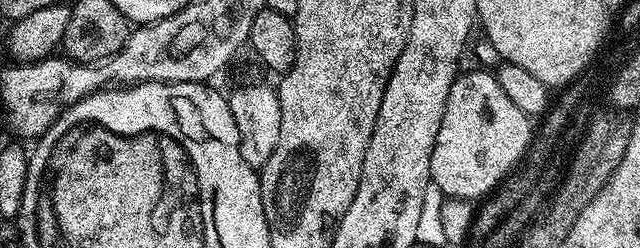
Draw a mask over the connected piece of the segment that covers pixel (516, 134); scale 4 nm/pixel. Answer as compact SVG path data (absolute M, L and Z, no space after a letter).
M478 69L475 73L459 72L458 78L452 83L452 91L448 91L448 103L444 107L444 119L440 119L440 131L436 135L436 147L432 147L432 163L430 164L430 180L433 188L442 192L443 198L448 197L469 197L471 199L482 199L494 192L499 184L505 180L507 174L511 172L522 160L529 147L530 138L532 136L532 121L526 116L524 111L520 111L520 107L516 107L516 103L512 103L512 99L508 99L508 95L504 95L504 90L500 88L497 76L493 72L485 73L484 70Z

